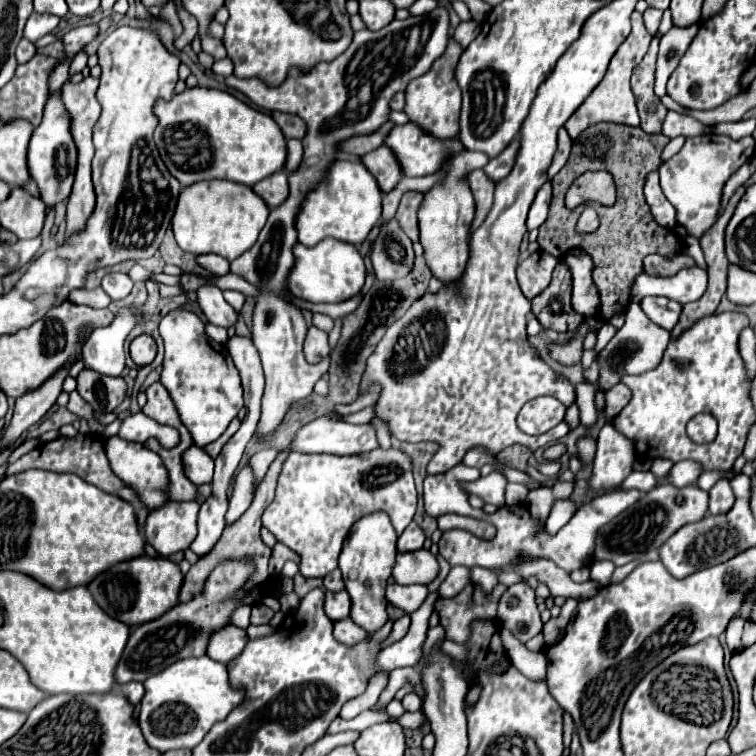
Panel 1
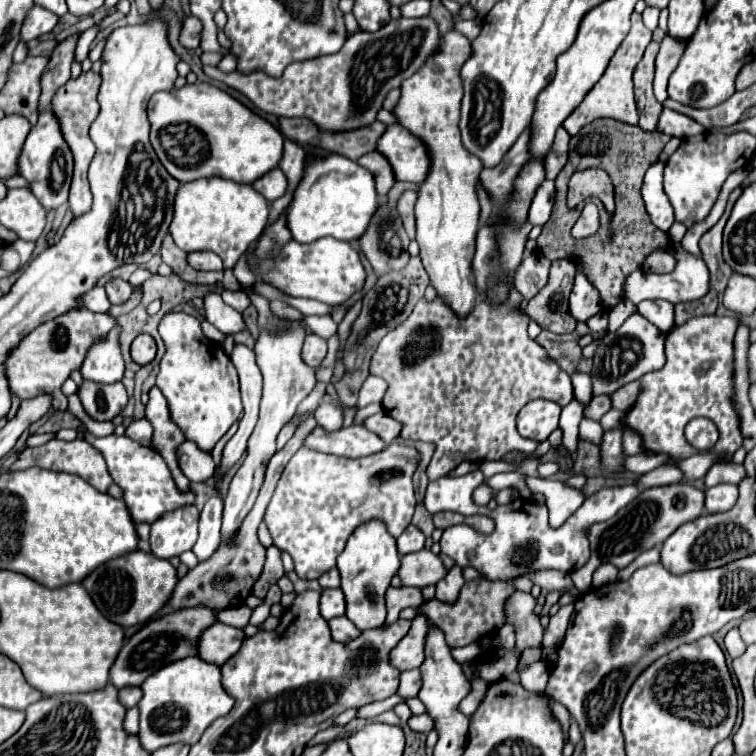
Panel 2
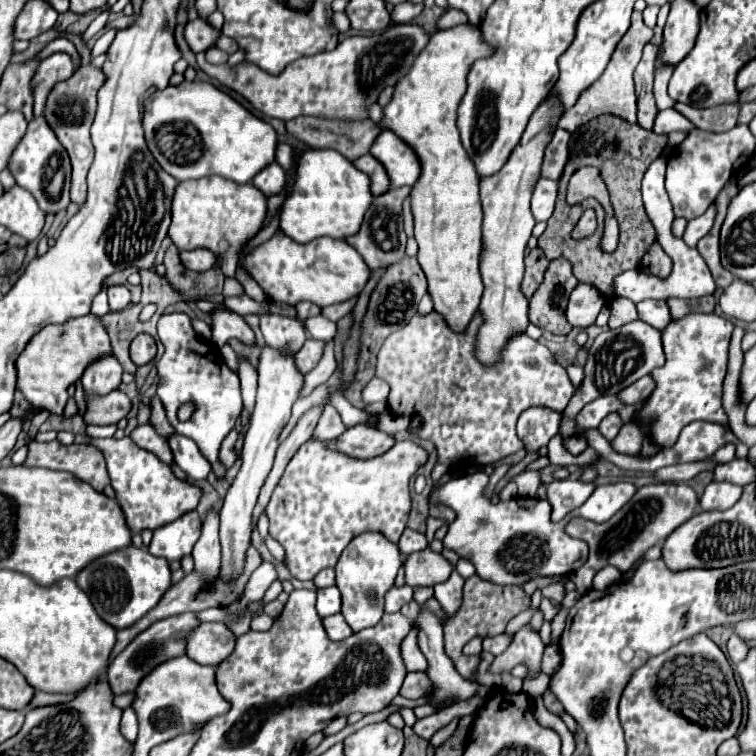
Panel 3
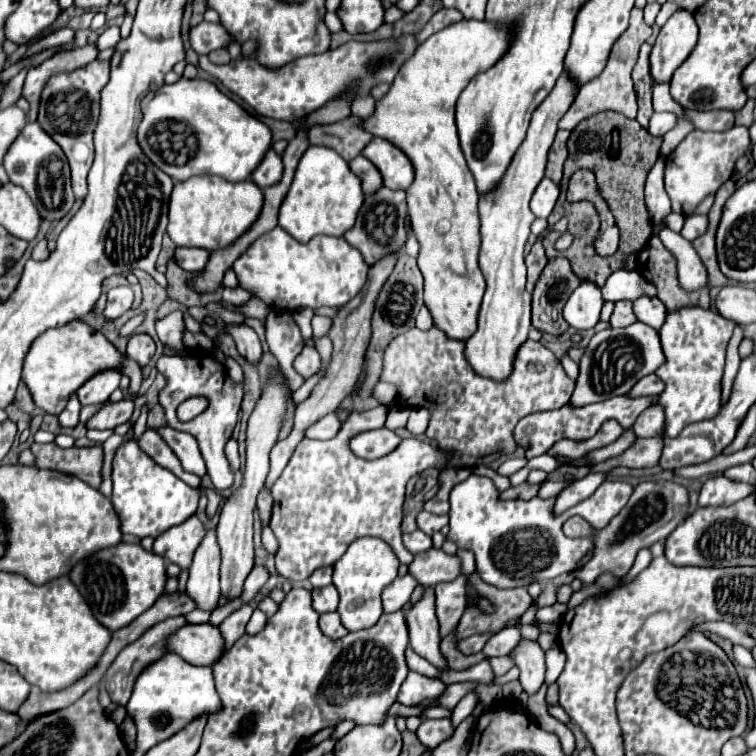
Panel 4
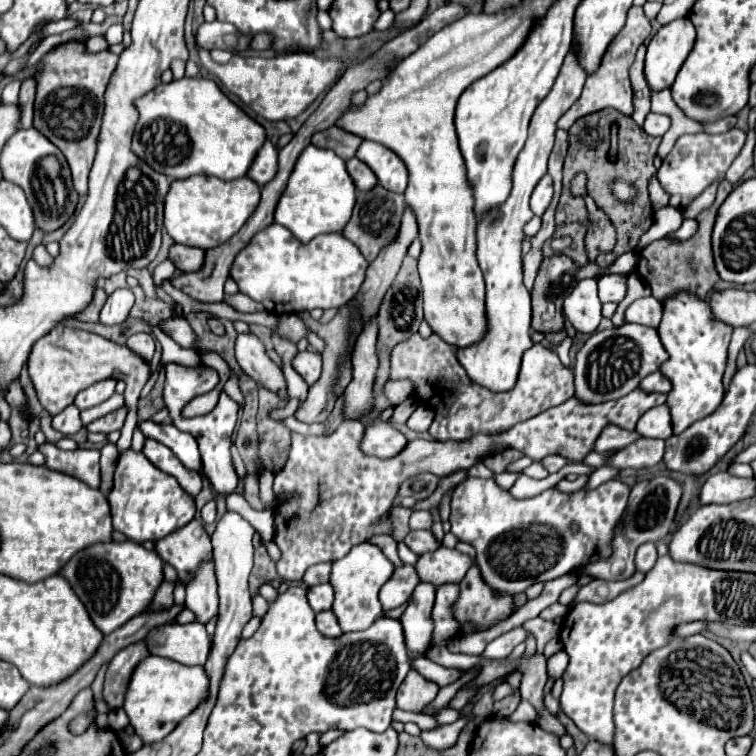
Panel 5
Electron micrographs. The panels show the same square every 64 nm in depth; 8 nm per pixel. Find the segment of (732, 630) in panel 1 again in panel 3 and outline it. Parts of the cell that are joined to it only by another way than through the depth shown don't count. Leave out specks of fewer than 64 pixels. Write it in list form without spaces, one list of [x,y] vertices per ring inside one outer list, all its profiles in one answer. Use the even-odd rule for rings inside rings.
[[[730,638],[728,640],[728,654],[730,654],[732,662],[744,660],[748,654],[748,650],[748,646],[744,644],[741,638]]]

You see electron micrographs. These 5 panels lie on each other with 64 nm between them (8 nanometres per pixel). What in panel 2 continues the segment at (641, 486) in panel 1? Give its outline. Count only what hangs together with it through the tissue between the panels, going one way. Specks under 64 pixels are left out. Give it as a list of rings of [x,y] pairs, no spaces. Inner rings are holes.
[[[670,464],[670,466],[660,466],[660,468],[640,476],[638,482],[644,488],[650,488],[650,486],[662,486],[662,484],[672,484],[672,482],[680,482],[680,480],[684,480],[682,470],[676,464]]]

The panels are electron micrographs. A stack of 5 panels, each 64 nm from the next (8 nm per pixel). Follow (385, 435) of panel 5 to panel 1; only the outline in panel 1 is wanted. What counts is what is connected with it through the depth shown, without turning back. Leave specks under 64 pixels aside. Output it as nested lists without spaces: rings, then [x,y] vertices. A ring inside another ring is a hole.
[[[320,416],[298,430],[292,446],[298,452],[326,452],[338,456],[354,456],[378,448],[378,440],[370,424],[354,426],[348,422]]]

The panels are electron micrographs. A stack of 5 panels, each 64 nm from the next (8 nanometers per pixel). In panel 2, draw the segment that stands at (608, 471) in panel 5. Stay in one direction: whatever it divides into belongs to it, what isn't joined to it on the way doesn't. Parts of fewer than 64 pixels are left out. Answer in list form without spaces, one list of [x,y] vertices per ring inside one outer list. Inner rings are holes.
[[[530,478],[528,486],[534,492],[542,492],[546,498],[546,504],[550,506],[550,526],[558,528],[566,522],[568,516],[572,516],[584,502],[584,492],[578,488],[568,486],[566,482],[554,482],[544,478]]]

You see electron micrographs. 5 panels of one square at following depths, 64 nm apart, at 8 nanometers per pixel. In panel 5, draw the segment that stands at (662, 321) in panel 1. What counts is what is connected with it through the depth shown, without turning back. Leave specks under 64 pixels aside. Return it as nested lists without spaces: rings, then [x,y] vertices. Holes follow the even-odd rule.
[[[654,296],[648,298],[638,298],[634,300],[624,314],[624,322],[636,322],[636,324],[644,324],[644,326],[652,326],[658,328],[662,318],[662,302],[656,300]]]

